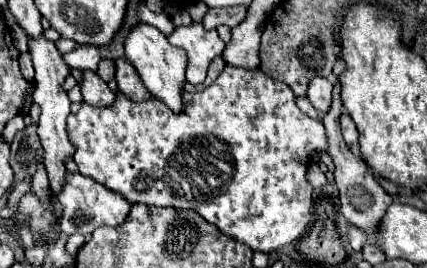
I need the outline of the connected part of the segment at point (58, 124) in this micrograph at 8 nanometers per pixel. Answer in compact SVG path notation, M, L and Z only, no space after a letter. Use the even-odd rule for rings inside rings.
M45 36L29 40L29 54L31 54L31 60L33 60L35 82L37 82L37 90L33 92L33 102L41 106L41 120L39 120L39 126L37 126L37 134L41 138L43 150L45 150L43 162L45 162L45 168L47 168L47 174L49 174L49 188L55 196L65 186L65 176L67 176L65 160L75 154L75 146L71 144L71 140L67 136L67 116L69 116L71 100L61 86L65 76L69 76L71 68L63 62L63 54L57 50L55 42L47 40Z

